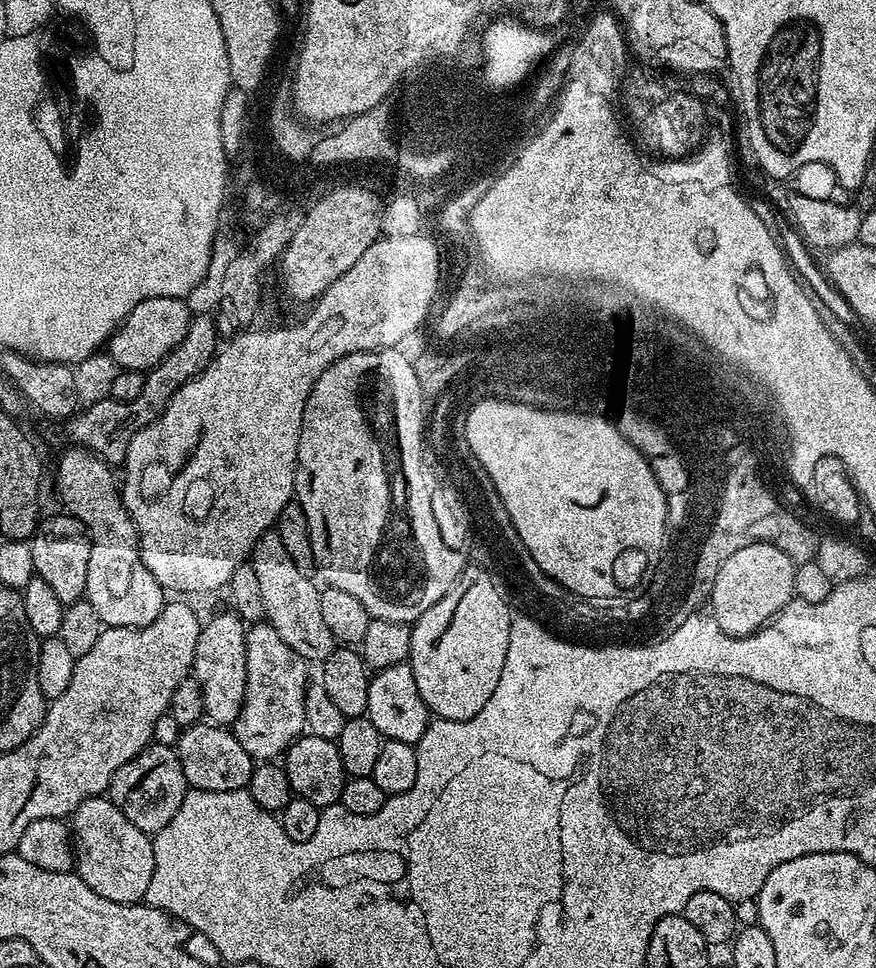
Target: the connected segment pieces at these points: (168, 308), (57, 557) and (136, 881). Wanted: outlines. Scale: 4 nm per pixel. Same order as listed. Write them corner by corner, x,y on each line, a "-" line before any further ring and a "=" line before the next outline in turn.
163,296
162,298
146,298
146,302
138,302
130,314
116,327
112,339
106,345
106,352
112,355
117,369
125,372
147,373
149,368
160,364
186,338
186,330
190,326
194,312
184,305
179,296
=
45,515
36,525
36,533
29,543
33,554
33,570
35,575
42,578
42,582
47,582
53,588
54,594
58,594
65,606
85,599
86,569
90,566
91,545
88,527
73,516
=
107,795
95,796
77,806
75,812
70,817
70,831
76,853
76,867
74,871
77,876
82,878
82,882
86,882
86,886
90,886
90,890
94,890
94,894
98,894
102,898
110,898
110,902
118,902
119,904
139,904
144,900
146,890
150,886
150,877
154,874
153,837
149,833
138,830
138,826
134,826
134,822
130,822
130,818
126,818
126,814
122,814
122,810
118,810
118,806
114,806

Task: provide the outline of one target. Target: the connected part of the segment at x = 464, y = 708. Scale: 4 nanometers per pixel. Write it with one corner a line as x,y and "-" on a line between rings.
477,566
465,567
451,590
426,614
422,614
412,624
410,654
406,663
414,670
414,682
418,682
418,694
426,702
429,713
442,720
469,720
490,702
498,678
506,666
506,652
510,642
509,623
514,619
509,604
494,590
491,571

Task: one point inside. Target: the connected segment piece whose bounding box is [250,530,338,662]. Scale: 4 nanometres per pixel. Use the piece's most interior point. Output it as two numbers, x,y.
290,598

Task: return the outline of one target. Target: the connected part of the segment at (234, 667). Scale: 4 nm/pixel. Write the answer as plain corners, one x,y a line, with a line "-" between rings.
235,611
220,612
209,620
203,621
198,634
198,646
194,646
194,662
192,663
191,675
198,682
202,690
202,702
207,723
221,726
235,724
240,716
240,711
246,698
246,638
248,637
246,625

